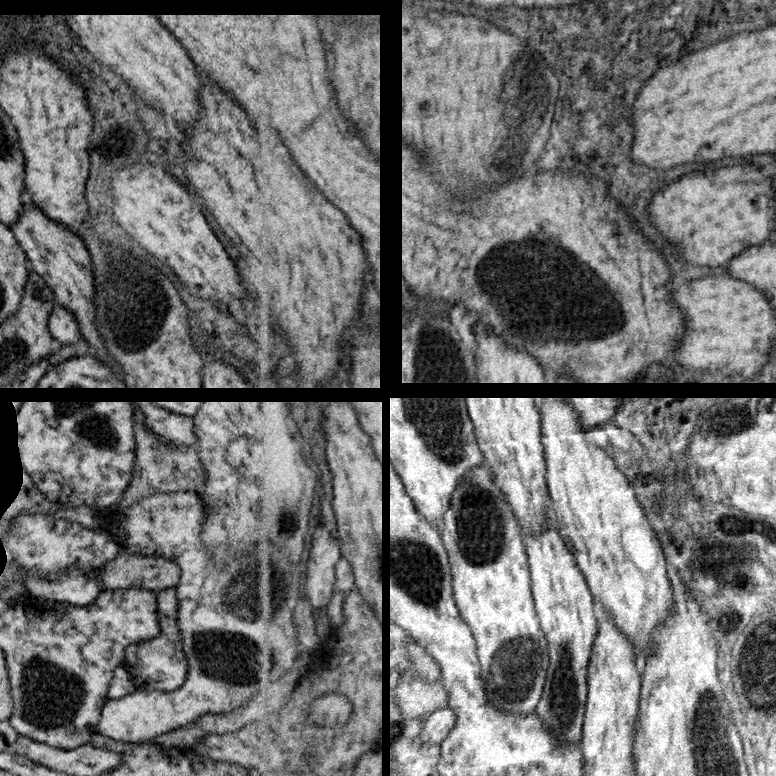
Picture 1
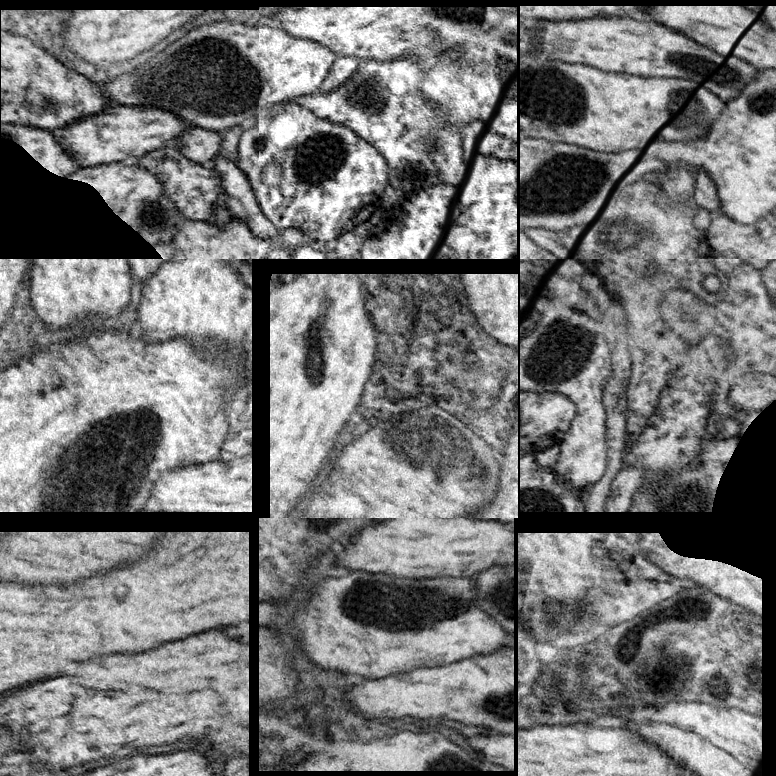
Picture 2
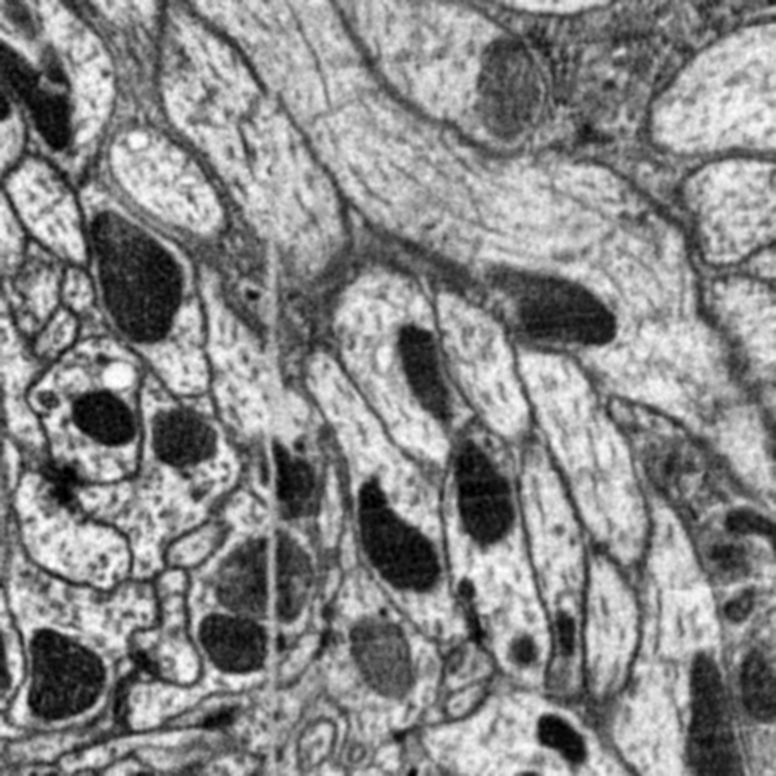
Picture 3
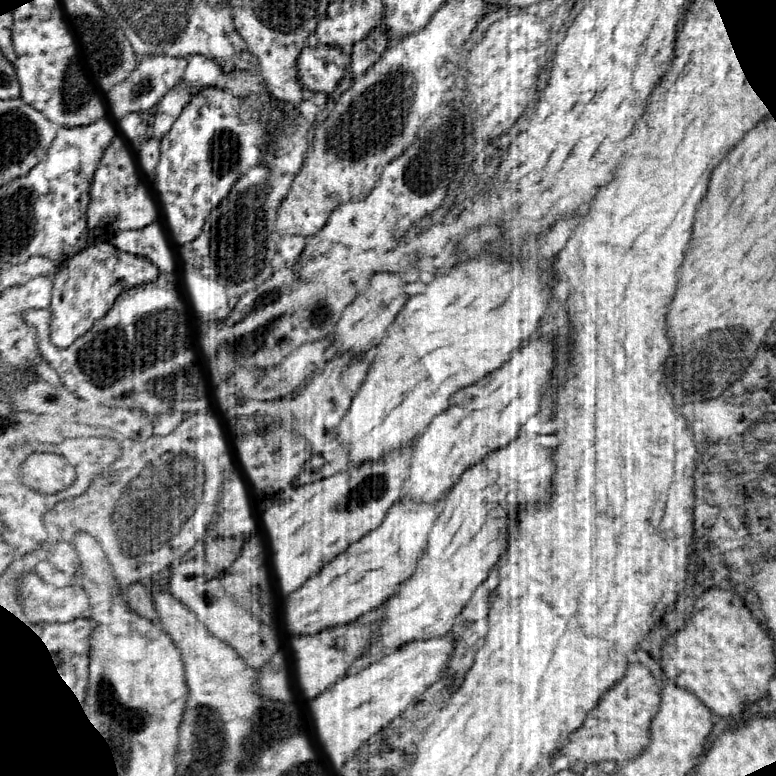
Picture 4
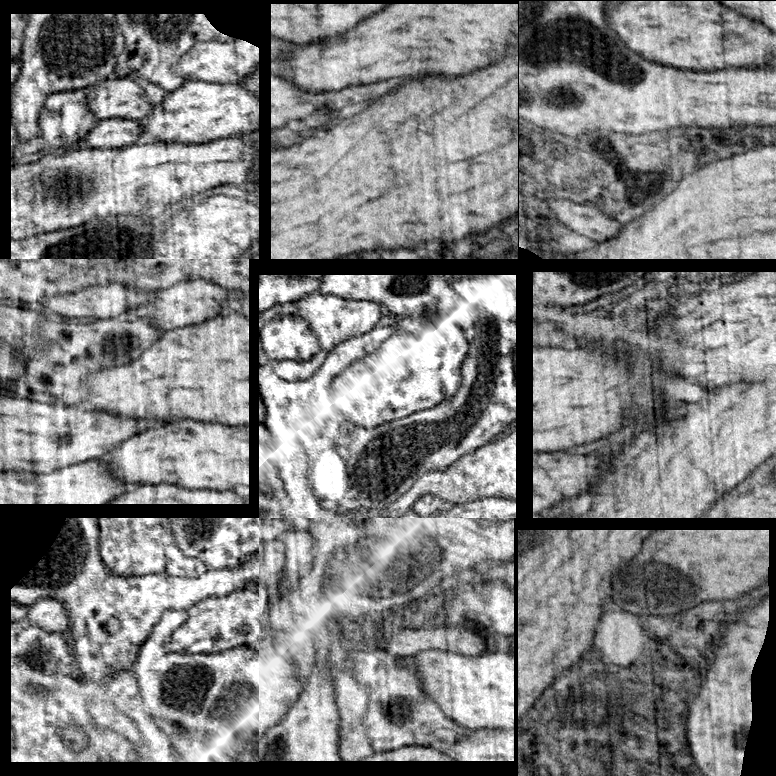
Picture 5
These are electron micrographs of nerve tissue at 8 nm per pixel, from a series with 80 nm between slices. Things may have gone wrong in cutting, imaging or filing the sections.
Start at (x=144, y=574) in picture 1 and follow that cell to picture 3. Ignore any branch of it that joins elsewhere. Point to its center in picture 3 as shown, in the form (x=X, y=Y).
(x=187, y=552)

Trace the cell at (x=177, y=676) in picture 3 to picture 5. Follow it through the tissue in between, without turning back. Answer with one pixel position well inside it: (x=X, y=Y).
(x=217, y=623)

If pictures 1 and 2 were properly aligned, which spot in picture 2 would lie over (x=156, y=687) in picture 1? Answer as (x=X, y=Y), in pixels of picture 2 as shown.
(x=562, y=429)

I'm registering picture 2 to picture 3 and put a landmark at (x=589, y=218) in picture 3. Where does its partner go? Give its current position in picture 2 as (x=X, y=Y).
(x=38, y=393)

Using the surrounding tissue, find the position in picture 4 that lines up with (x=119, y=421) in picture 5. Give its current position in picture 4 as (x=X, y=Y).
(x=405, y=435)

